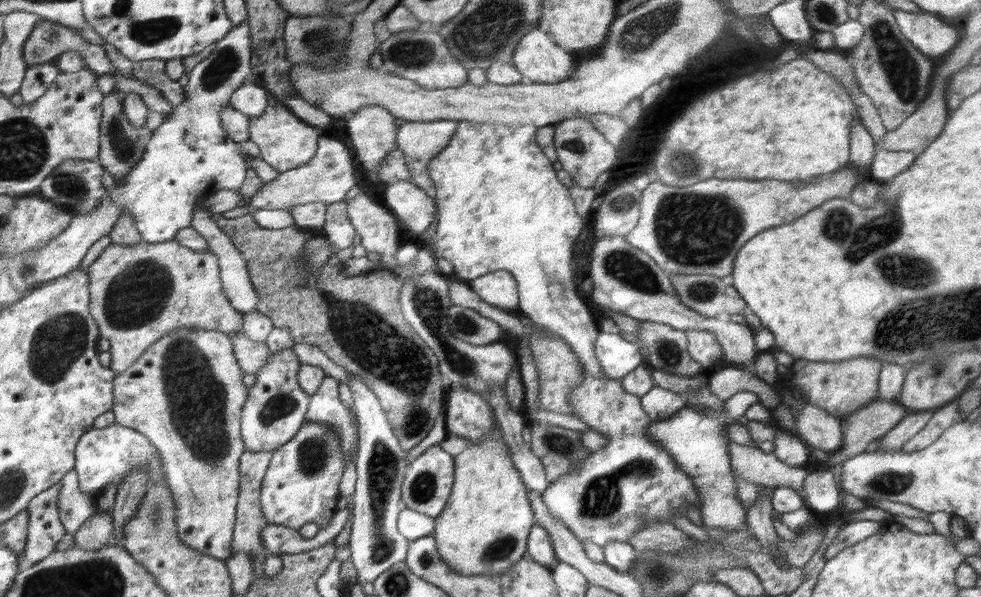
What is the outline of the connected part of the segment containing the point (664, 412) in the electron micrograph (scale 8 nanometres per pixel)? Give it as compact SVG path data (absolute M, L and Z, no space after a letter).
M654 386L641 396L641 407L655 422L668 420L687 404L685 396Z

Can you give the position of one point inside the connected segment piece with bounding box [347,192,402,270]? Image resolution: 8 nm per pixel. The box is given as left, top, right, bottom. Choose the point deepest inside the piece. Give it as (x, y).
(378, 228)

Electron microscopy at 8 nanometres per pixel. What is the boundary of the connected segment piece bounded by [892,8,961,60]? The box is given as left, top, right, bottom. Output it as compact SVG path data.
M896 8L892 13L902 35L931 60L946 56L961 40L951 22L932 13L912 15Z

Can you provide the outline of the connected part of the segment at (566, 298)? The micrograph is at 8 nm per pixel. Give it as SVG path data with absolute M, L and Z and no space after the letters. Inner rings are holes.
M459 120L457 124L449 145L428 162L428 175L436 187L438 207L435 238L432 239L436 259L449 260L454 266L453 272L464 282L491 272L510 272L517 281L517 310L535 324L558 333L584 362L590 376L610 382L614 378L604 373L594 351L600 328L586 305L585 292L574 283L575 276L570 269L574 256L572 244L578 238L584 221L576 213L569 187L558 180L558 173L552 167L553 161L544 155L537 144L539 128L534 123L508 127L494 121Z

